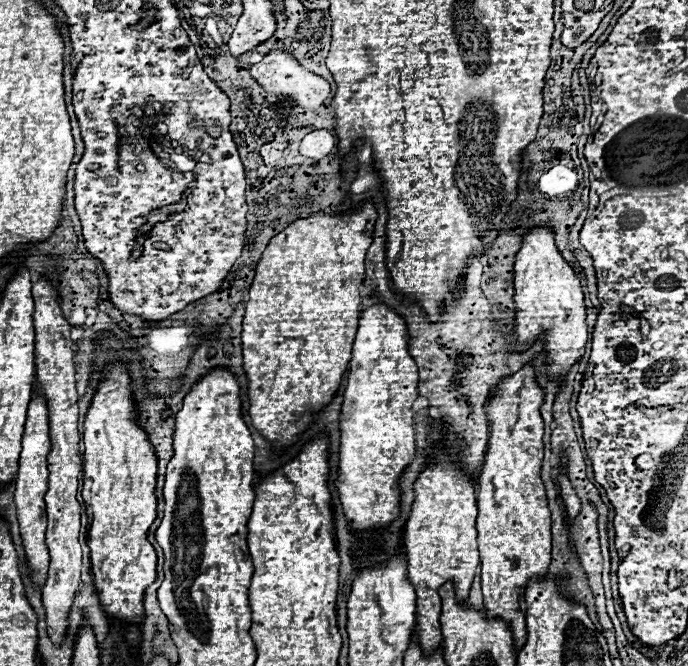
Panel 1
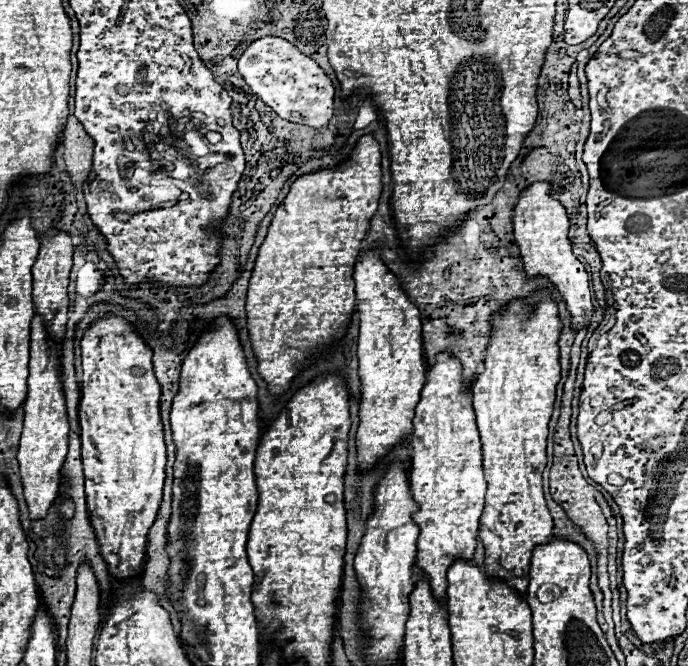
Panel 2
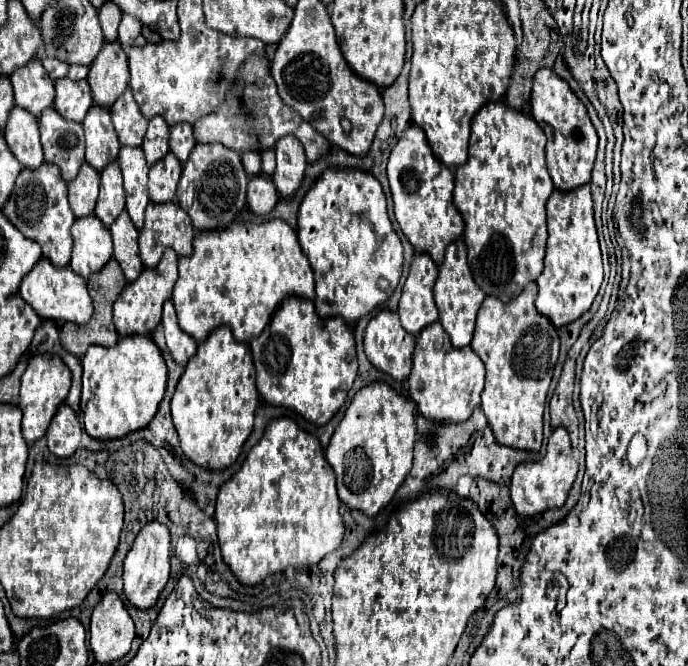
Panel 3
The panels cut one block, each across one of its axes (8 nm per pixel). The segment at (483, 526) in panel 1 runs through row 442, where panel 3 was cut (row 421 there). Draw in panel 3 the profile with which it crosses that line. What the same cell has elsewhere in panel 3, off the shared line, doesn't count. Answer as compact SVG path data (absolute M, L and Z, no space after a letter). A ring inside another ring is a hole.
M530 282L522 294L508 304L502 304L494 296L486 296L470 344L486 366L486 388L480 408L488 418L494 438L504 446L532 452L538 452L542 446L546 392L558 360L558 332L548 318L536 312L536 292L536 282Z

